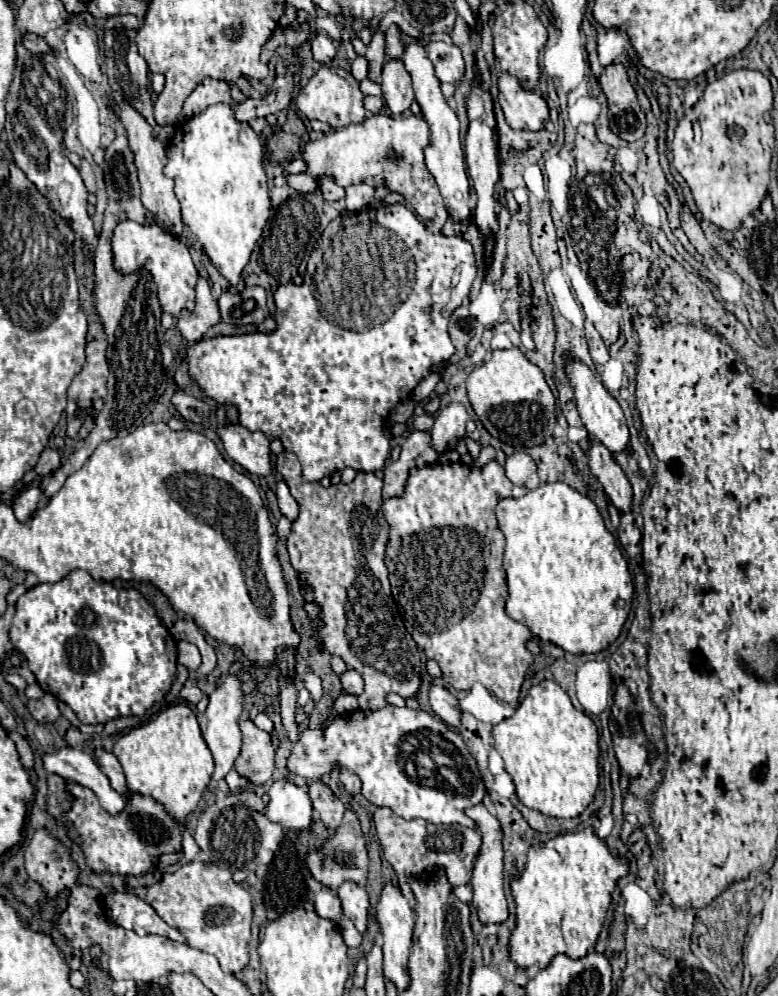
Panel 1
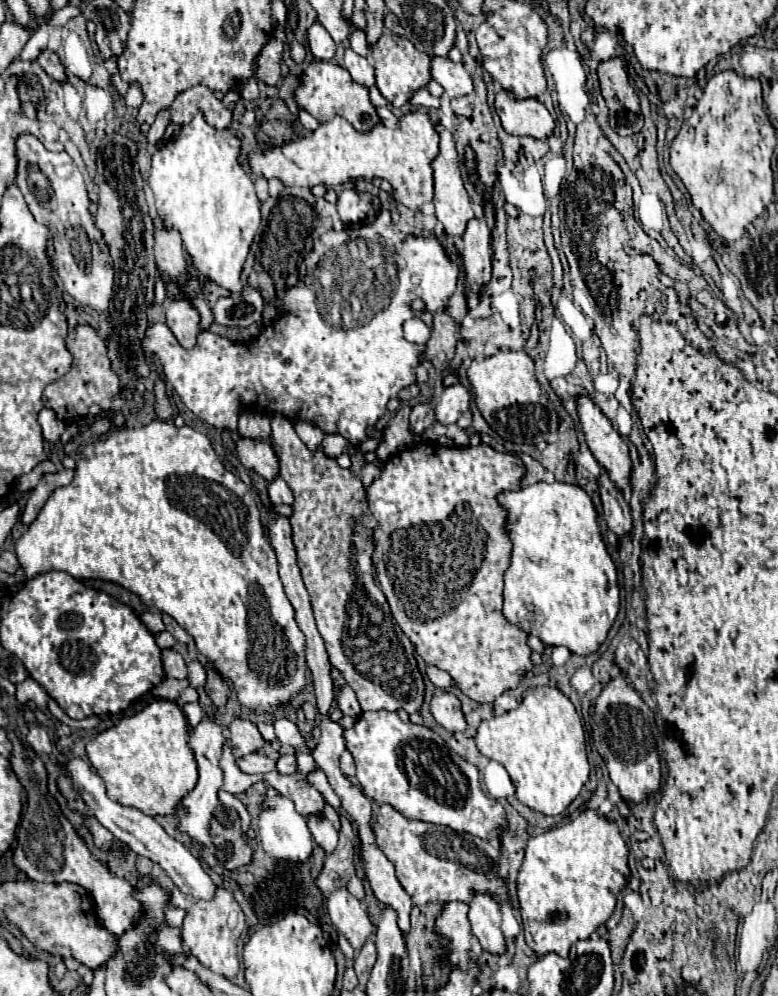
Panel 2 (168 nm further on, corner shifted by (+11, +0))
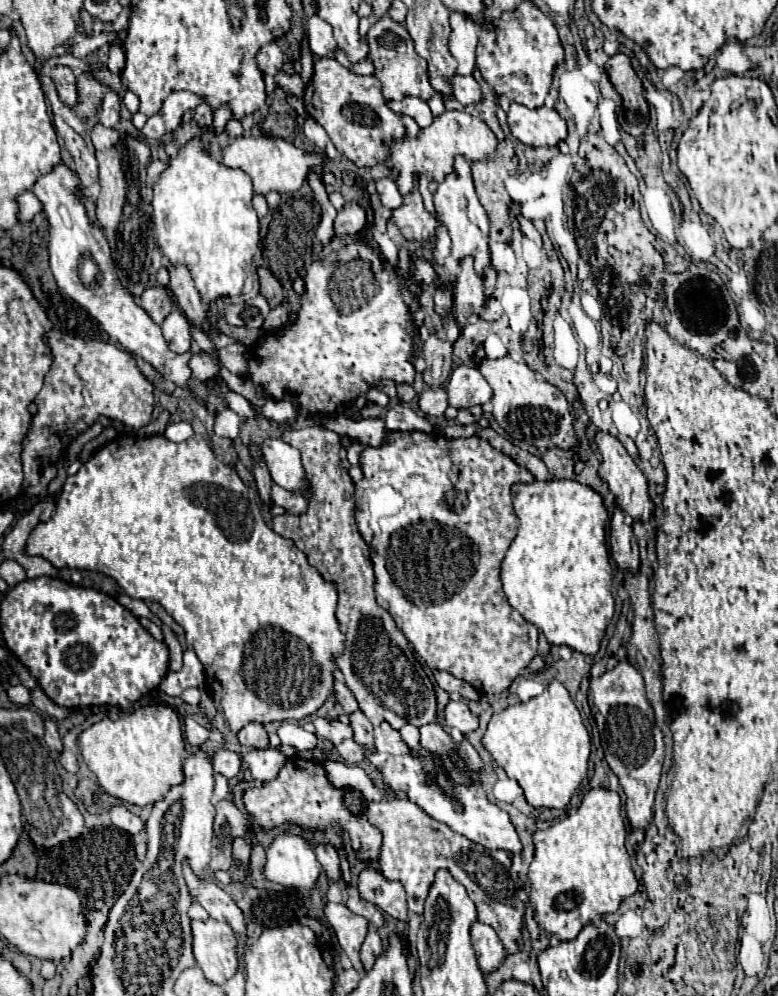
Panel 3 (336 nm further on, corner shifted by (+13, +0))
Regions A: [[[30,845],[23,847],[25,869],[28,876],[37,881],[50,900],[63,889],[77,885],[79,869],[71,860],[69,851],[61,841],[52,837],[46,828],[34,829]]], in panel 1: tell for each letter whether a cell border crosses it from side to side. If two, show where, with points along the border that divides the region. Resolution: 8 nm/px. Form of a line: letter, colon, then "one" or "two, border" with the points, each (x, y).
A: one

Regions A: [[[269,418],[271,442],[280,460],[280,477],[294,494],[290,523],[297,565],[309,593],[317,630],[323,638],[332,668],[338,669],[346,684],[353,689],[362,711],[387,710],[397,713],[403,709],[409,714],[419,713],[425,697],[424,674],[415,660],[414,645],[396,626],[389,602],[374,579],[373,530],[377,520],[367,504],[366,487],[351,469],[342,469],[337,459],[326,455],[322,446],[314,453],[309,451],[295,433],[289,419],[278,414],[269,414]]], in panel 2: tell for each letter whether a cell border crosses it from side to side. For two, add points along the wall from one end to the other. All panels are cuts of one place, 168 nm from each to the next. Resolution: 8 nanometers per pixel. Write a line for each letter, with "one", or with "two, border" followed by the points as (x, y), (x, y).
A: one

